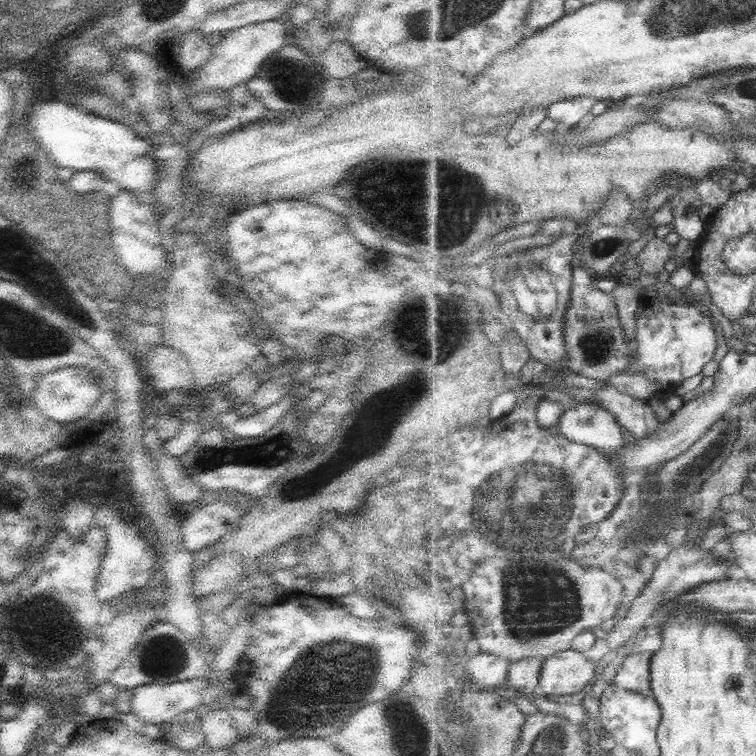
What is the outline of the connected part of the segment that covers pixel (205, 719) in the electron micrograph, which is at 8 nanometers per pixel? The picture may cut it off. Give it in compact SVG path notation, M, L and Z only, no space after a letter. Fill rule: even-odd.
M214 705L208 714L201 717L204 745L210 750L230 748L239 740L239 728L232 715L222 706Z

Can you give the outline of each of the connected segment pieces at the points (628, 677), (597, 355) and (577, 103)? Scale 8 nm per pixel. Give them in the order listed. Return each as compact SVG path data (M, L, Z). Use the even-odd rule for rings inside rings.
M649 649L628 656L626 664L620 667L618 674L615 676L615 684L630 691L653 696L653 660L655 652L655 649Z
M595 283L574 285L566 314L566 345L570 356L564 365L571 372L596 380L608 381L618 374L634 372L634 362L638 360L637 341L628 337L613 294L598 289Z
M592 96L563 100L548 109L548 118L559 125L567 124L569 127L583 124L591 118L592 108L598 101Z

